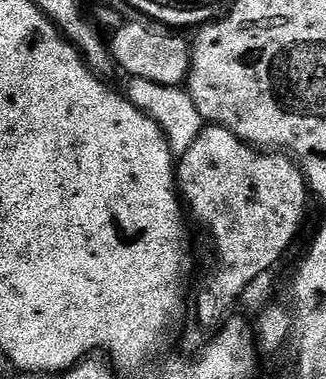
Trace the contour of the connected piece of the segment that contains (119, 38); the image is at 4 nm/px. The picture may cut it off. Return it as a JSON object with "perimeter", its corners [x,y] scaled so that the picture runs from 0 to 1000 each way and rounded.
{"perimeter":[[[411,47],[380,74],[334,84],[340,153],[390,187],[393,203],[457,206],[457,216],[494,216],[494,227],[552,230],[571,214],[586,182],[586,116],[561,95],[525,84],[521,71]]]}

